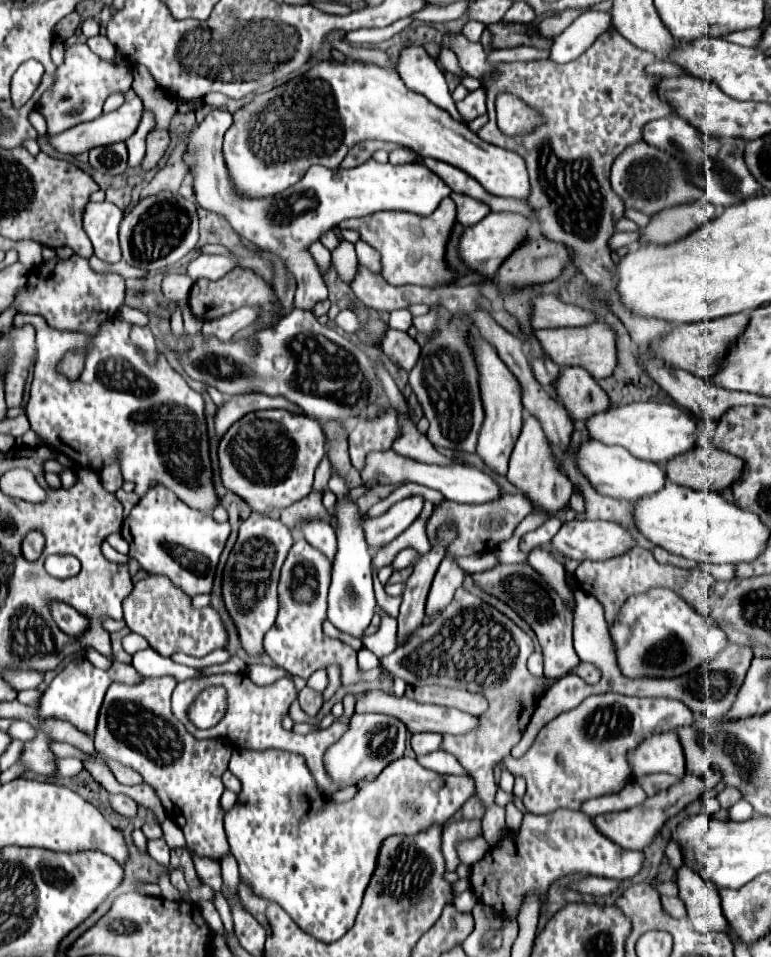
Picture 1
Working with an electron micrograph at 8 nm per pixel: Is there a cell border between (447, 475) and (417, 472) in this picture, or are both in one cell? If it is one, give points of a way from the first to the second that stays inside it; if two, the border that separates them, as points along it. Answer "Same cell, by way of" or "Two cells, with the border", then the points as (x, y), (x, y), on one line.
Same cell, by way of (432, 472)

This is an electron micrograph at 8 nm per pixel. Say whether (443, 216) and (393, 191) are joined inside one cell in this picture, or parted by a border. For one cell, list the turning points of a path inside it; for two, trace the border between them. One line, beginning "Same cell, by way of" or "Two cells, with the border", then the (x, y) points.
Two cells, with the border (340, 227), (344, 221), (364, 218), (380, 211), (398, 210), (415, 213), (419, 216), (429, 216), (446, 197), (450, 197)

